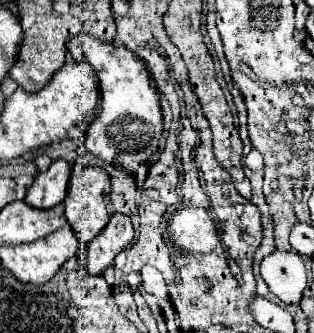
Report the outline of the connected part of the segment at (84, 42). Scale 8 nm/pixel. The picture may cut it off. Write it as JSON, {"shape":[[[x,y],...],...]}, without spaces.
{"shape":[[[89,34],[71,38],[85,54],[101,82],[101,112],[87,130],[87,150],[109,164],[125,168],[135,174],[139,164],[147,164],[151,154],[159,150],[163,132],[163,116],[159,104],[159,90],[147,64],[129,48],[113,42],[103,42]]]}

